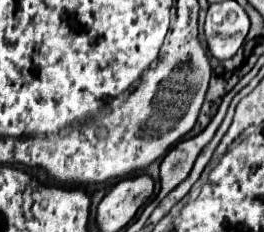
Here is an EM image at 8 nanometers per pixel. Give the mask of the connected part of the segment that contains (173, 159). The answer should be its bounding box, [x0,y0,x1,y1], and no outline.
[159,118,219,198]

